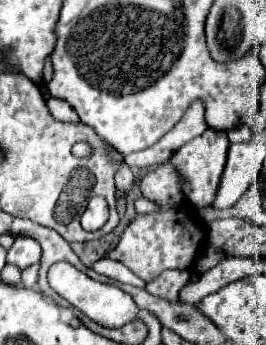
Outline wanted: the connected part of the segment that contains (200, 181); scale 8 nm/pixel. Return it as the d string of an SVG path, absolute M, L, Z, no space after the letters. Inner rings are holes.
M208 128L202 136L190 140L188 144L184 144L172 158L172 166L180 176L182 182L182 196L191 203L195 208L201 208L201 203L211 203L215 197L216 190L220 184L220 176L224 172L224 164L226 164L226 152L228 152L228 138L226 132L222 130L214 130Z

